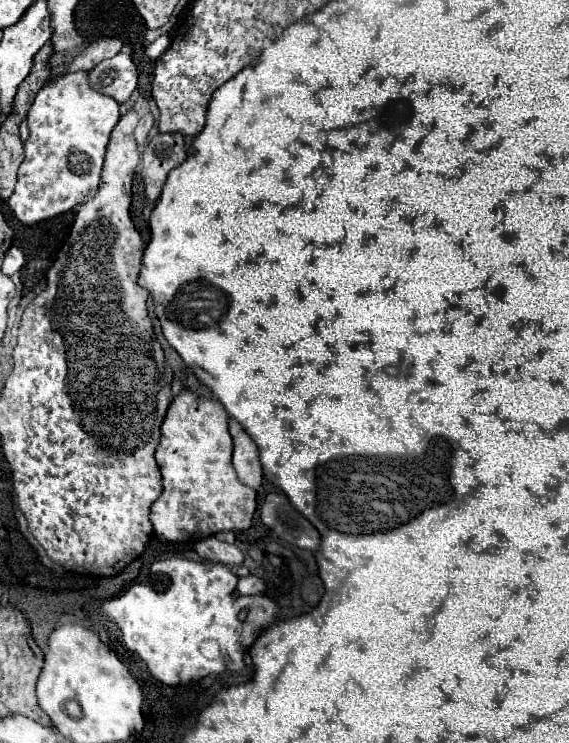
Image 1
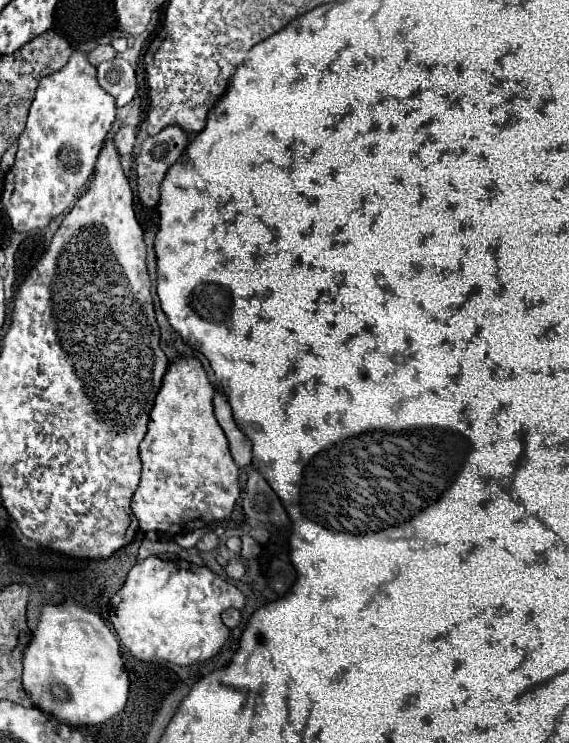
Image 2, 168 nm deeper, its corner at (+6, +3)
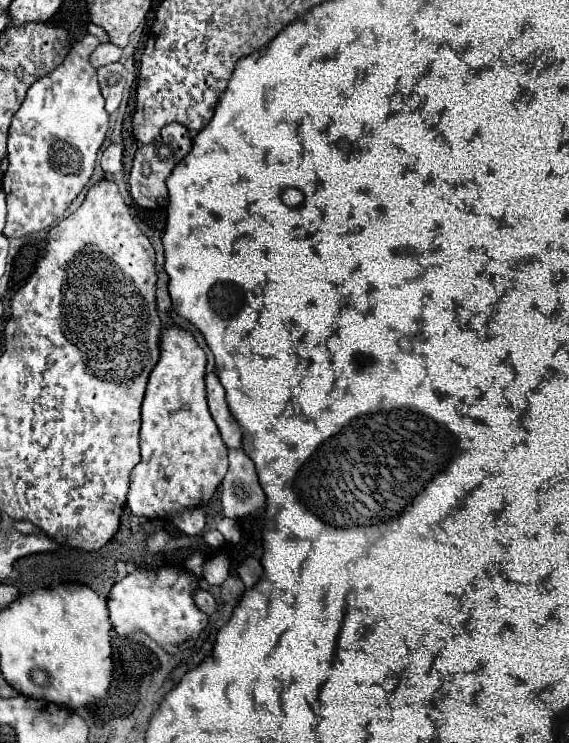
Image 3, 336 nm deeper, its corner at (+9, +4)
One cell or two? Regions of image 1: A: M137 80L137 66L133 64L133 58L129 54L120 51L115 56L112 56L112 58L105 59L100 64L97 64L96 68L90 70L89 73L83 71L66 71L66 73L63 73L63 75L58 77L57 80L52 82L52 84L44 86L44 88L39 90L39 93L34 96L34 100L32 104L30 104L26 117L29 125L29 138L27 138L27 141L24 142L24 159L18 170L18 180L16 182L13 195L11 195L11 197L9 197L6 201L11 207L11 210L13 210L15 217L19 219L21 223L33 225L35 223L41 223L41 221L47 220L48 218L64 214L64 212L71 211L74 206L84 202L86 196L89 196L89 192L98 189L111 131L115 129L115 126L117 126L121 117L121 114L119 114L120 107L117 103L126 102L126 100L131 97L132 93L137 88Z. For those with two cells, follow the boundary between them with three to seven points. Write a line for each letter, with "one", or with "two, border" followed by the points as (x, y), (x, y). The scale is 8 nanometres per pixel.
A: two, border (88, 73), (88, 84), (95, 90), (112, 97), (117, 102)

